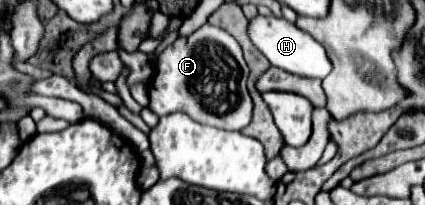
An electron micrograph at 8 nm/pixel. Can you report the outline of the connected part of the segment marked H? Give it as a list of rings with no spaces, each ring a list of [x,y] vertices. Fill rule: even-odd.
[[[255,17],[249,21],[249,35],[253,45],[269,59],[271,65],[299,75],[299,77],[311,77],[311,79],[325,79],[331,73],[331,59],[327,57],[327,51],[321,43],[317,43],[311,35],[301,31],[297,25],[289,23],[287,19],[277,17]]]

